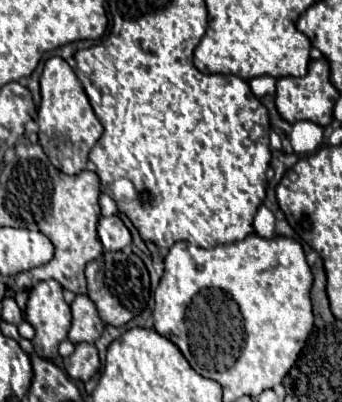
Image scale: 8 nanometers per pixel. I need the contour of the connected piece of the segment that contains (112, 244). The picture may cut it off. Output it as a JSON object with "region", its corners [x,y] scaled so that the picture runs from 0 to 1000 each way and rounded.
{"region":[[[342,535],[295,540],[284,580],[307,624],[354,624],[383,604],[383,580]]]}

